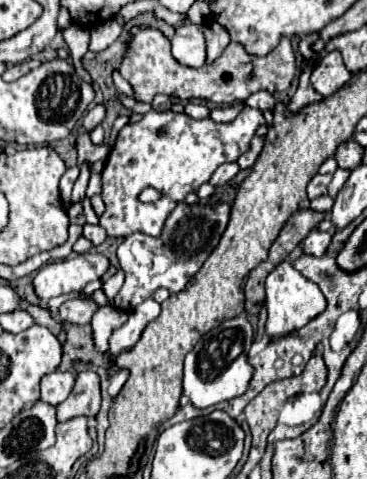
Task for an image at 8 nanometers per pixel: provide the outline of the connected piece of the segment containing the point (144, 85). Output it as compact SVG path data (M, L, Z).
M137 25L129 31L129 41L119 73L133 87L135 101L139 103L151 103L157 93L163 93L181 101L207 99L213 103L231 105L235 101L245 101L251 93L261 89L271 93L285 91L295 77L295 53L291 49L289 37L283 37L279 45L263 57L247 53L241 43L229 43L219 59L215 59L213 63L205 63L199 69L193 69L181 65L171 55L171 41L165 37L163 31Z

